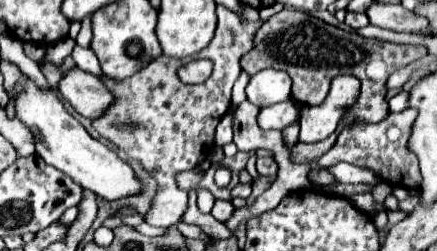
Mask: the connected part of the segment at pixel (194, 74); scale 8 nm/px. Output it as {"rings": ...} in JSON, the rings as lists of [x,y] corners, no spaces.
{"rings":[[[193,60],[177,70],[177,76],[183,84],[201,84],[211,76],[213,62],[211,60]]]}

